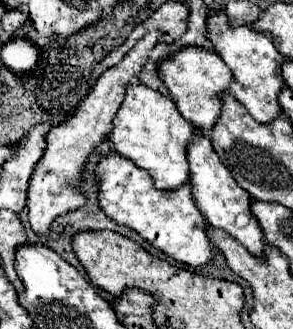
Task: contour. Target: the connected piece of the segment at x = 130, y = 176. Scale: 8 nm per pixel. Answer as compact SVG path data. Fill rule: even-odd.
M118 153L104 157L96 173L100 177L100 207L110 219L138 231L148 243L180 263L204 267L212 261L216 247L208 237L206 217L192 199L190 185L182 185L174 191L160 191L154 187L154 179L150 179L148 171L140 171L140 167L134 167L134 163Z

